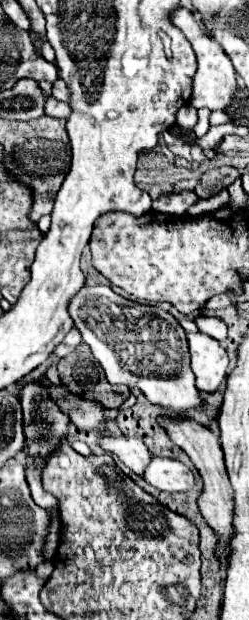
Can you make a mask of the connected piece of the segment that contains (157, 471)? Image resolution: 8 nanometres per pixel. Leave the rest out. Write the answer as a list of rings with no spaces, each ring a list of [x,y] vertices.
[[[153,457],[151,463],[145,467],[143,479],[157,487],[159,491],[189,491],[195,485],[195,477],[189,467],[181,461],[167,459],[167,457]]]

